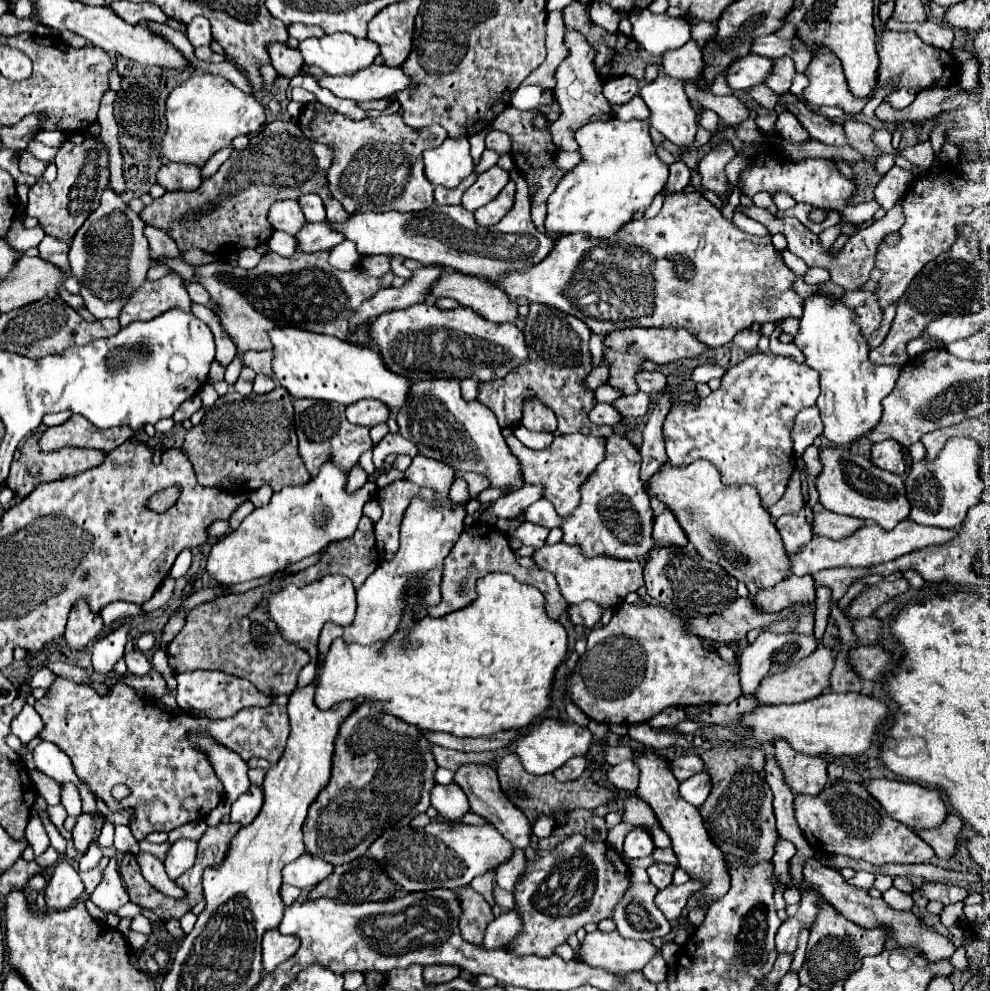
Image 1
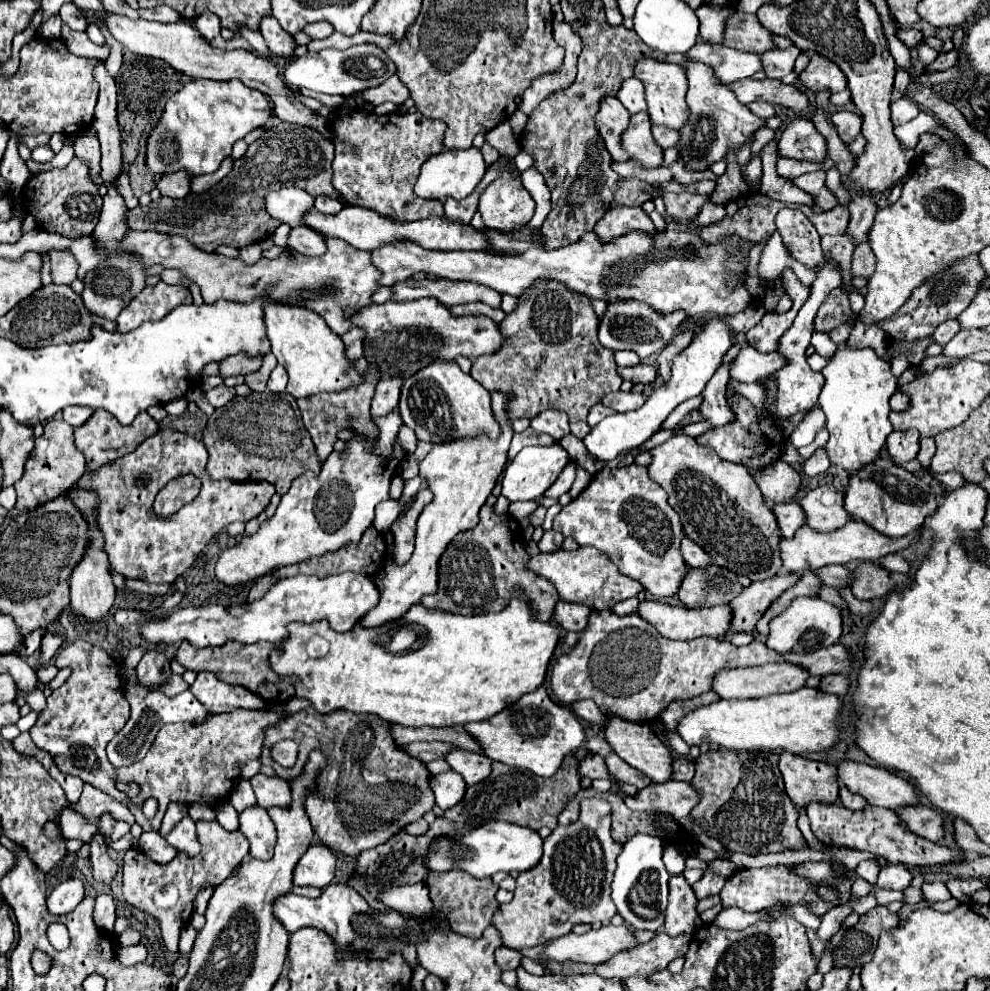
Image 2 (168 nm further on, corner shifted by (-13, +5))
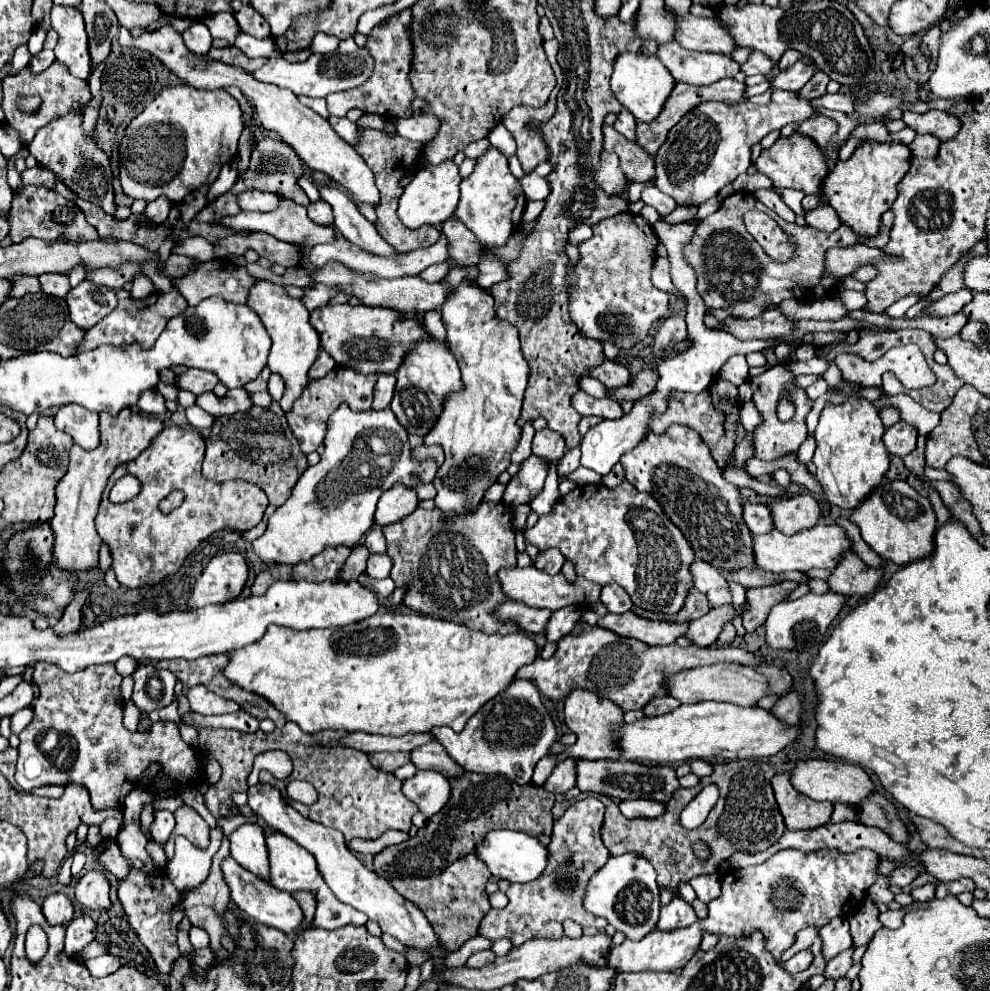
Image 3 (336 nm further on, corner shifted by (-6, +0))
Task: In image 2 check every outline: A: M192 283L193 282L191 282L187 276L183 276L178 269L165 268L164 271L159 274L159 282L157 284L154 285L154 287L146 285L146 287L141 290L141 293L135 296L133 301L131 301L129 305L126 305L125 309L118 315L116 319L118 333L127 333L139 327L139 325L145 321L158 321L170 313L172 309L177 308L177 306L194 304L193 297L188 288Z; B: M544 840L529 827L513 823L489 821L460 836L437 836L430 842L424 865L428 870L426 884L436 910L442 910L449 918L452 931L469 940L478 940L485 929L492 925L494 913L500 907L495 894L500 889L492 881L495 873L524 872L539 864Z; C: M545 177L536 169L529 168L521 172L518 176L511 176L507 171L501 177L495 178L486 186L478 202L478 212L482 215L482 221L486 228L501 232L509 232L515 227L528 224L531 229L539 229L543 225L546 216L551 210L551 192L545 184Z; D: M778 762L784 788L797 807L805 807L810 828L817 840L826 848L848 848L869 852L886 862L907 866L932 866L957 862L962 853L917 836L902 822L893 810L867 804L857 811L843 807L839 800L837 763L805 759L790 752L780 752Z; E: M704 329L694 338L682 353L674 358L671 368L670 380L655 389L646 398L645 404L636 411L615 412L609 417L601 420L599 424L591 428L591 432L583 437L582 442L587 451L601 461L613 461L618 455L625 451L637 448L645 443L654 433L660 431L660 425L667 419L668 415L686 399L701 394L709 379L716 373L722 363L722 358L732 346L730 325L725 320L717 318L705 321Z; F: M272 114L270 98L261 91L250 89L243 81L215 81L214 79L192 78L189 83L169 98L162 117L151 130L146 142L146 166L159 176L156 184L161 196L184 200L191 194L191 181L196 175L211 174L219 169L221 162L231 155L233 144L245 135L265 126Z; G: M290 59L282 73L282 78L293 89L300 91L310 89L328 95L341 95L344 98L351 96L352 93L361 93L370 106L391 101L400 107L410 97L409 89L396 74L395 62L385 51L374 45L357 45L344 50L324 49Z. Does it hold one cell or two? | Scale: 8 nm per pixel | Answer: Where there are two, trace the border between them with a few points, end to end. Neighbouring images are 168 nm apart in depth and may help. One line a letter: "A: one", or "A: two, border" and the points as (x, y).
A: two, border (159, 280), (168, 284), (178, 283), (187, 288)
B: two, border (428, 872), (459, 869), (476, 878), (490, 878)
C: two, border (519, 175), (522, 185), (535, 203), (534, 210), (527, 223)
D: two, border (837, 802), (812, 802), (804, 806)
E: one
F: two, border (193, 176), (185, 170), (180, 170), (159, 177)
G: two, border (396, 74), (393, 74), (377, 86), (366, 88), (360, 92)

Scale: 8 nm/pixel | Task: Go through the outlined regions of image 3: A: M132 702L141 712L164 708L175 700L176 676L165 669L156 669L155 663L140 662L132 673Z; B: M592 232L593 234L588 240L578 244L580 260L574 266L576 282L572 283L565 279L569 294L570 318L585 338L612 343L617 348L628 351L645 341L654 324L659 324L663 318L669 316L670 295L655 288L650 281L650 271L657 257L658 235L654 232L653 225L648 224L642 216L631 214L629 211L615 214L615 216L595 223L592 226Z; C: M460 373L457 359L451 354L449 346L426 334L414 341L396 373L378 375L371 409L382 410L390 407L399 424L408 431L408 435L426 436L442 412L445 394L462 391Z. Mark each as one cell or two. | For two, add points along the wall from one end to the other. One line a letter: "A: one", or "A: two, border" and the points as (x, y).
A: one
B: one
C: two, border (395, 373), (396, 381), (389, 406)

